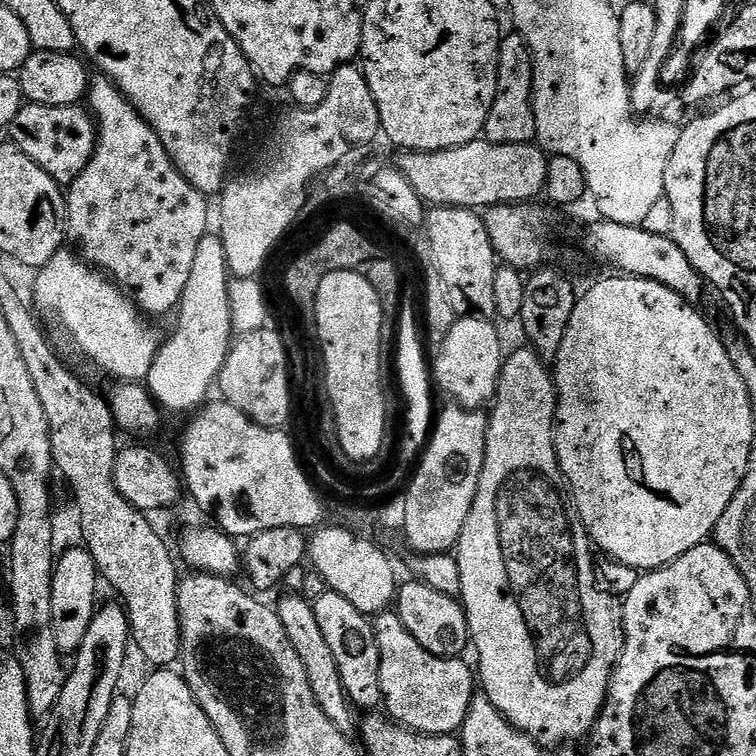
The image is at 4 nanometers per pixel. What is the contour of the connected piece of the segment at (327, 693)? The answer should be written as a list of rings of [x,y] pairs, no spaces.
[[[284,594],[280,604],[275,605],[278,618],[282,622],[282,630],[286,630],[286,638],[290,638],[290,646],[302,658],[302,666],[306,666],[306,678],[310,682],[310,690],[314,690],[314,702],[322,706],[322,714],[342,730],[346,737],[355,737],[358,732],[357,713],[350,703],[342,678],[338,674],[338,662],[334,662],[334,654],[330,646],[326,646],[326,638],[322,638],[322,626],[318,626],[318,618],[314,614],[312,604],[303,599],[300,594]]]

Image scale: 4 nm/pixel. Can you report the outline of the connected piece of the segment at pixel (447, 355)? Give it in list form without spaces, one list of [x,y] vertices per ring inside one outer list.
[[[461,315],[456,325],[438,345],[434,380],[449,397],[462,408],[483,409],[491,405],[496,387],[500,381],[500,368],[504,365],[506,353],[498,342],[498,330],[491,319],[481,315]]]

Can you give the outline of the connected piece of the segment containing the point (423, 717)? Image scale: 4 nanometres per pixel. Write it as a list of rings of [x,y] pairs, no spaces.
[[[385,610],[375,617],[374,631],[378,658],[380,659],[380,685],[382,686],[383,707],[388,707],[387,715],[397,724],[420,732],[424,736],[451,736],[459,733],[460,727],[470,706],[472,697],[478,692],[478,676],[464,658],[440,657],[423,649],[406,626],[402,624],[395,611]]]

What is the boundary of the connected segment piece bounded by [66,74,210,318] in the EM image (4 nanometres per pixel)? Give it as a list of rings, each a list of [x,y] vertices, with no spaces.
[[[97,75],[89,83],[86,104],[98,125],[98,139],[86,170],[78,174],[66,192],[67,239],[76,243],[75,251],[80,259],[111,277],[131,297],[145,317],[175,313],[183,298],[186,282],[189,281],[190,270],[193,269],[198,242],[210,232],[209,197],[198,191],[176,169],[158,134],[107,76]]]

